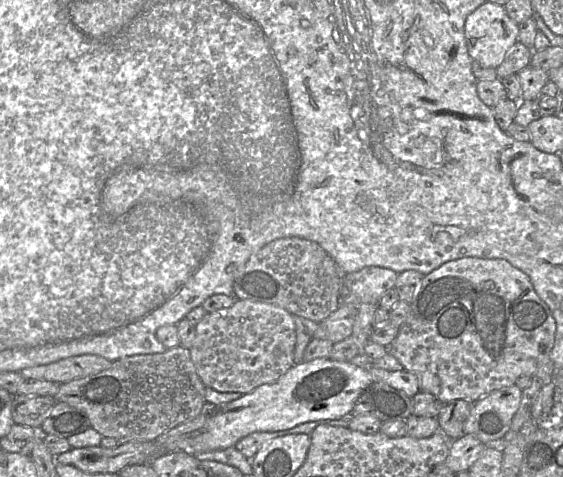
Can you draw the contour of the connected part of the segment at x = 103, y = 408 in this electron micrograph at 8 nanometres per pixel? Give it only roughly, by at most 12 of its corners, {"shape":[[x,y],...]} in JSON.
{"shape":[[190,351],[133,355],[54,398],[118,444],[206,410]]}

